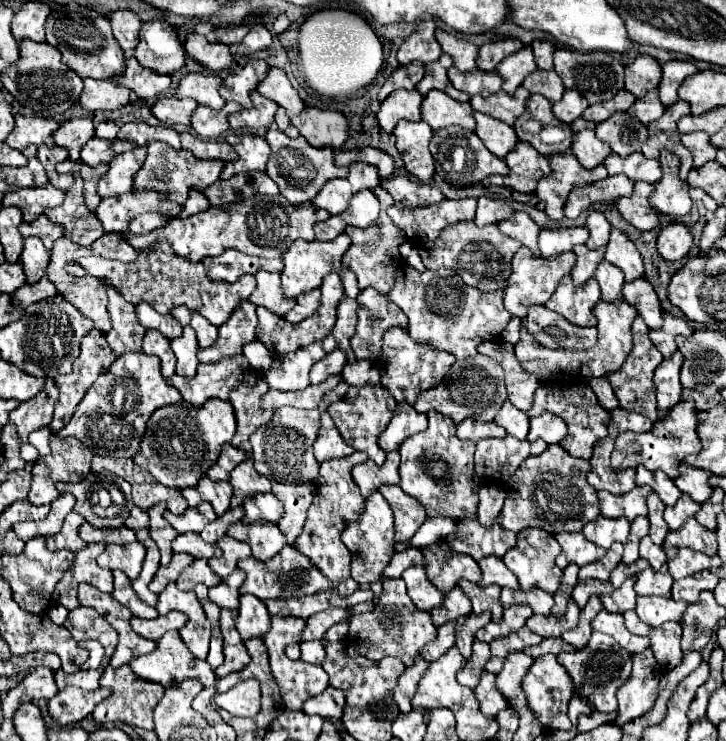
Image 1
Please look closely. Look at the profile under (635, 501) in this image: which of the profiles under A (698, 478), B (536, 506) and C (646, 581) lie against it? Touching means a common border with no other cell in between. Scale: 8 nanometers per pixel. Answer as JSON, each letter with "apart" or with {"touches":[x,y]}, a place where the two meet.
{"A":"apart","B":{"touches":[599,504]},"C":"apart"}

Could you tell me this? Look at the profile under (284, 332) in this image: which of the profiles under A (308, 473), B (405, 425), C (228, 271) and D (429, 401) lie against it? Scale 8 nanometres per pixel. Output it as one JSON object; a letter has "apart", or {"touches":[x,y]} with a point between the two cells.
{"A":"apart","B":"apart","C":"apart","D":"apart"}

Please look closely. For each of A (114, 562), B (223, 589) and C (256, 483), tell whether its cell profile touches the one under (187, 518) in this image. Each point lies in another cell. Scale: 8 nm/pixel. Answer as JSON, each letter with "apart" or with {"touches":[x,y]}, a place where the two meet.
{"A":"apart","B":"apart","C":"apart"}

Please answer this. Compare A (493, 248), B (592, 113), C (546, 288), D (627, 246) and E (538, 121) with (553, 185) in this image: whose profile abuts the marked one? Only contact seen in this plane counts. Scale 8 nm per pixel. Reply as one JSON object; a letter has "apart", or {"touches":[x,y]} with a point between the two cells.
{"A":"apart","B":"apart","C":"apart","D":"apart","E":{"touches":[559,153]}}

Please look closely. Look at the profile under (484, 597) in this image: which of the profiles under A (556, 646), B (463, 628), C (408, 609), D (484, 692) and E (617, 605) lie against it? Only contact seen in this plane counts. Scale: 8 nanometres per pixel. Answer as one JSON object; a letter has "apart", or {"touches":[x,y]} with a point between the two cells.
{"A":"apart","B":{"touches":[482,612]},"C":"apart","D":"apart","E":"apart"}

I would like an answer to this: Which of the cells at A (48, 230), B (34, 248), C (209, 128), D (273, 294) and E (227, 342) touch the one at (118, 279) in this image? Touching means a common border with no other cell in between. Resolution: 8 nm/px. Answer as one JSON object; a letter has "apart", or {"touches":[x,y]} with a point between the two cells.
{"A":"apart","B":"apart","C":"apart","D":{"touches":[255,286]},"E":{"touches":[232,312]}}

